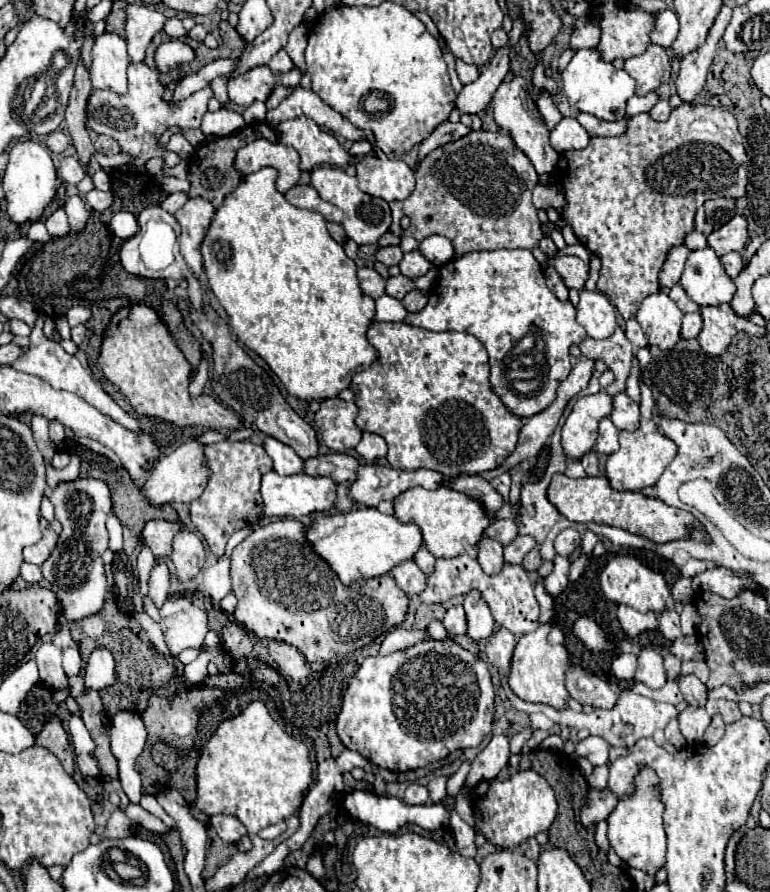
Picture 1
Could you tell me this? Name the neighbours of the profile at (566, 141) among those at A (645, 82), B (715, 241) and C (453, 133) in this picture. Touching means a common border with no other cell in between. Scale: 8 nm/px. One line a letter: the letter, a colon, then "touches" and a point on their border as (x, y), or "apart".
A: apart
B: apart
C: apart

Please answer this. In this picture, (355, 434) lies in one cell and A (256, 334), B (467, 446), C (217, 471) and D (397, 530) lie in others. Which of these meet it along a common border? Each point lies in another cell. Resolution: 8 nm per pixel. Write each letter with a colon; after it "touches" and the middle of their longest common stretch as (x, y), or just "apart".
A: touches (329, 398)
B: touches (357, 416)
C: apart
D: apart

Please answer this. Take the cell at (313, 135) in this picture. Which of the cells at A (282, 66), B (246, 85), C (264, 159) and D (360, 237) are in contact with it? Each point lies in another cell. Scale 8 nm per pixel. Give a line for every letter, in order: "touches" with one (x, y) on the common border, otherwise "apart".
A: apart
B: apart
C: touches (295, 151)
D: touches (328, 165)

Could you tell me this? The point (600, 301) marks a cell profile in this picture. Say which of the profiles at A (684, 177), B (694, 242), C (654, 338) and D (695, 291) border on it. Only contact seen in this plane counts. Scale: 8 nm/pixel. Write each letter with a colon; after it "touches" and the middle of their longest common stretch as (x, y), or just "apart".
A: touches (609, 299)
B: apart
C: apart
D: apart

